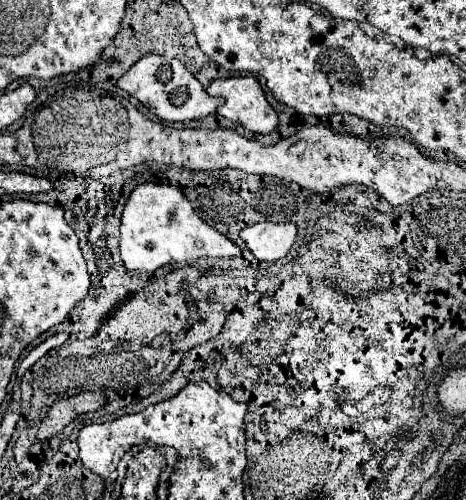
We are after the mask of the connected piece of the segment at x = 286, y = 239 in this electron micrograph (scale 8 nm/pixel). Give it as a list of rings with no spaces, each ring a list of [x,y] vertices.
[[[256,223],[240,231],[246,247],[258,261],[278,261],[296,243],[298,229],[294,223]]]

